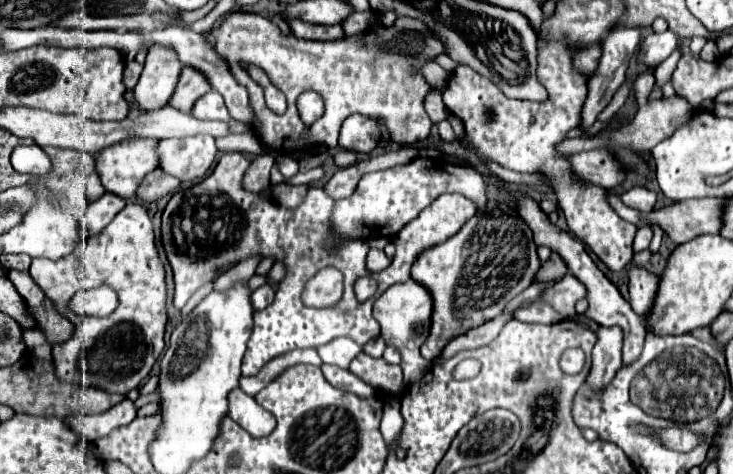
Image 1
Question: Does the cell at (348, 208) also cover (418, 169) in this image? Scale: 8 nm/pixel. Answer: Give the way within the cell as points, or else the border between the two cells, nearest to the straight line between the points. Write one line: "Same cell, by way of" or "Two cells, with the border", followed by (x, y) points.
Same cell, by way of (357, 206), (404, 172)

